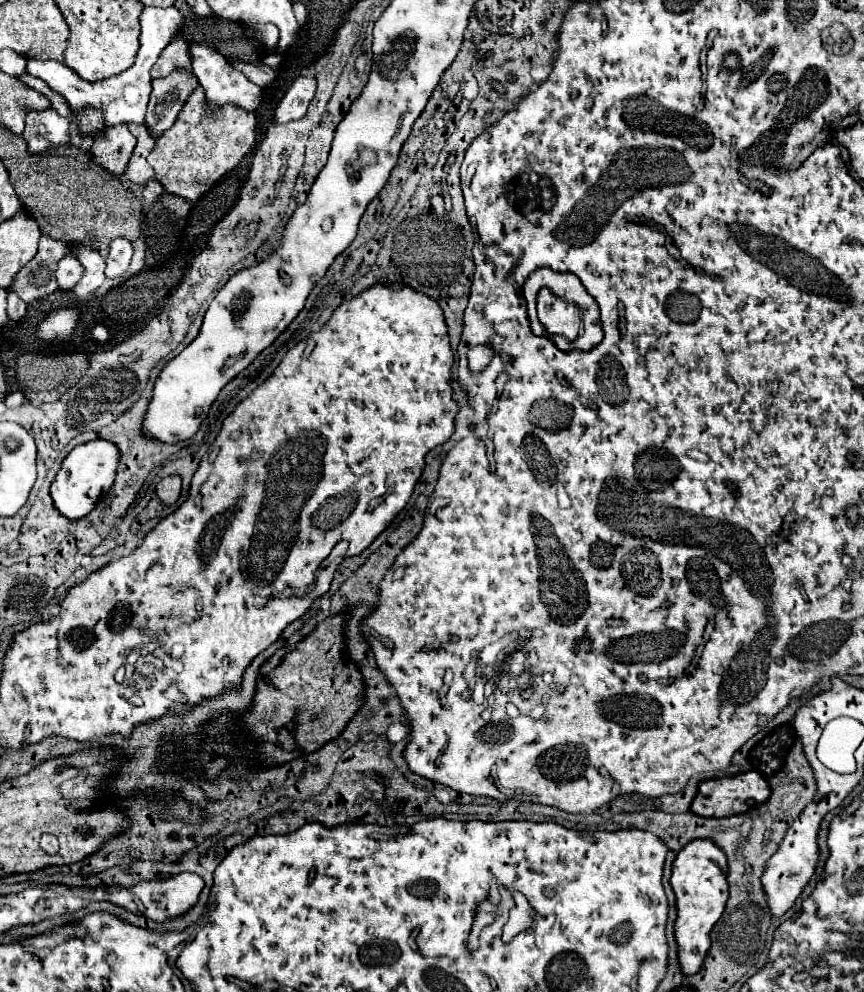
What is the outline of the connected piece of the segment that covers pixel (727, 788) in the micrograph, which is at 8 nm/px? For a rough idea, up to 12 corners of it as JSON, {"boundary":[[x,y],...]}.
{"boundary":[[758,772],[700,782],[690,810],[734,816],[770,796]]}

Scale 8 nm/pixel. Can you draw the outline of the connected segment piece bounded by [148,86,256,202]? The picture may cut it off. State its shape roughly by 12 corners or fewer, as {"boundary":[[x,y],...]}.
{"boundary":[[204,88],[156,140],[166,192],[198,200],[256,144],[256,114]]}

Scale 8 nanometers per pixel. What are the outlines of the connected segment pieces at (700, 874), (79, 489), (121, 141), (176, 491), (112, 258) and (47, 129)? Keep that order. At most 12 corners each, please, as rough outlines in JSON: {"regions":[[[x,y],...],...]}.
{"regions":[[[686,844],[670,878],[684,976],[698,974],[728,900],[726,856]],[[76,446],[50,486],[54,508],[84,518],[110,490],[118,448]],[[110,126],[92,146],[100,166],[122,176],[136,138]],[[166,476],[156,494],[164,506],[180,498],[182,478]],[[110,242],[106,256],[106,276],[118,278],[132,258],[132,244]],[[54,108],[28,110],[30,152],[68,144],[70,120]]]}

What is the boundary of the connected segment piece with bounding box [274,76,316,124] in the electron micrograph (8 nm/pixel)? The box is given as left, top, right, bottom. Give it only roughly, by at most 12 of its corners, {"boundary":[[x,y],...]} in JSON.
{"boundary":[[298,76],[280,100],[274,120],[302,118],[314,98],[316,78]]}

